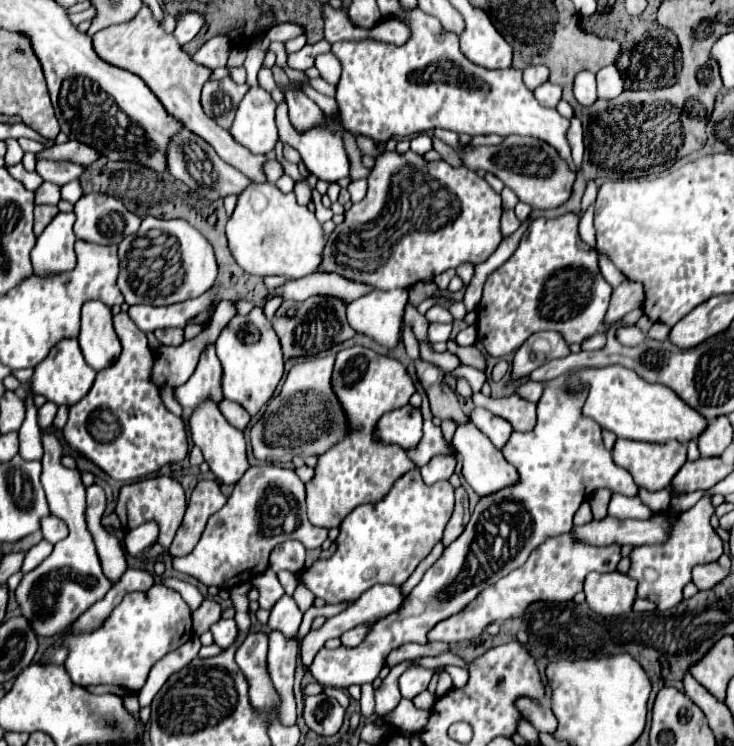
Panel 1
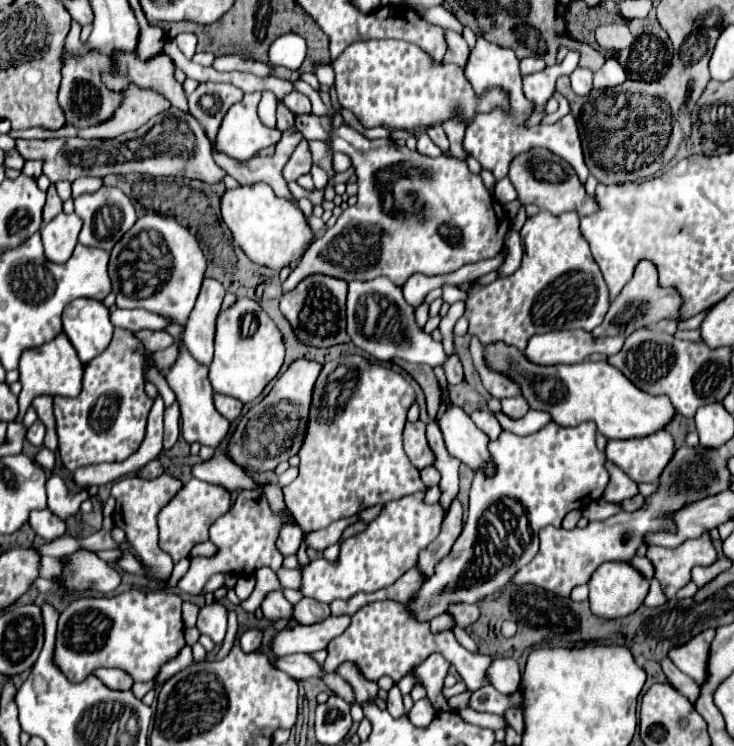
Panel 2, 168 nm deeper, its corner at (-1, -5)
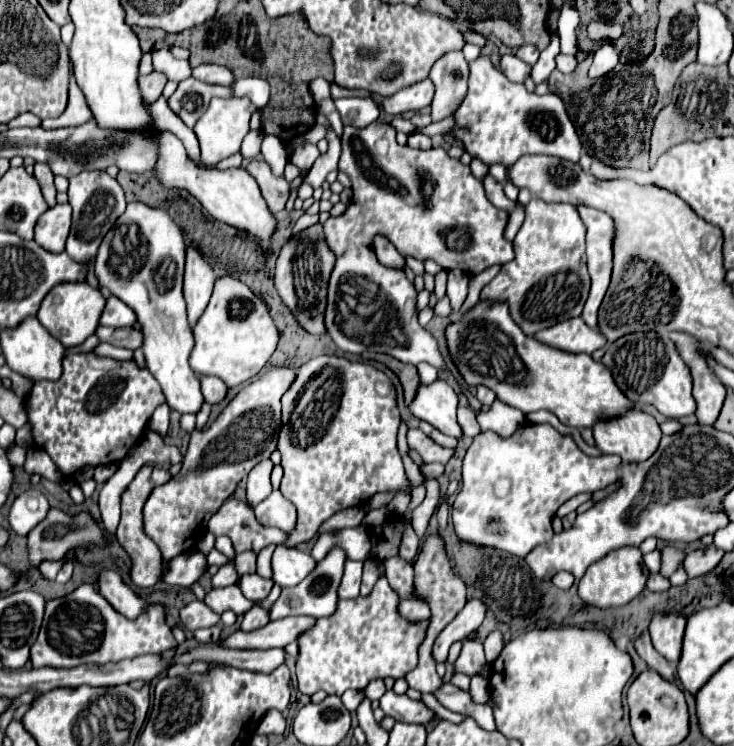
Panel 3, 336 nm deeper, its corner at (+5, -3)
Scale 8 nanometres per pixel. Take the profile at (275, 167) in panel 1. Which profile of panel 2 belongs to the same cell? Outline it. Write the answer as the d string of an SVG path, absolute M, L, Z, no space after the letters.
M303 139L297 147L297 151L291 155L291 159L287 161L285 169L283 169L283 175L285 175L285 181L291 183L295 181L299 175L305 175L311 171L311 155L309 155L309 149L307 149L307 141Z

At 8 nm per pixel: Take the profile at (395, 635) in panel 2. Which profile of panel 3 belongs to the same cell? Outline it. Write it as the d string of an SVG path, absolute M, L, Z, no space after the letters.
M385 575L377 579L373 591L367 597L341 599L337 611L331 617L321 617L315 621L313 629L307 629L299 637L299 657L297 657L297 683L303 695L313 695L317 691L327 691L329 695L343 695L347 689L365 689L373 679L385 677L405 677L417 665L417 647L425 637L429 621L409 623L397 613L397 593L389 587Z

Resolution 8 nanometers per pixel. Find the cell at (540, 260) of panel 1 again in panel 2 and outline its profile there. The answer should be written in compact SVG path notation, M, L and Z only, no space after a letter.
M539 211L539 215L531 217L525 221L523 229L521 229L521 241L523 241L523 261L521 261L521 267L513 273L513 275L507 275L507 277L499 277L497 281L489 283L489 285L481 285L481 283L473 283L469 289L467 289L467 309L465 309L465 317L469 321L469 335L475 335L483 347L491 345L491 343L505 343L505 345L513 345L517 347L519 351L525 351L527 347L527 341L529 337L537 335L537 333L549 333L549 331L573 331L573 329L583 329L583 331L593 331L595 327L599 327L603 323L603 317L609 309L609 289L605 287L605 281L603 281L603 275L589 251L589 243L583 239L581 231L579 231L579 215L575 211L569 211L569 213L561 213L561 215L551 215L547 211Z

